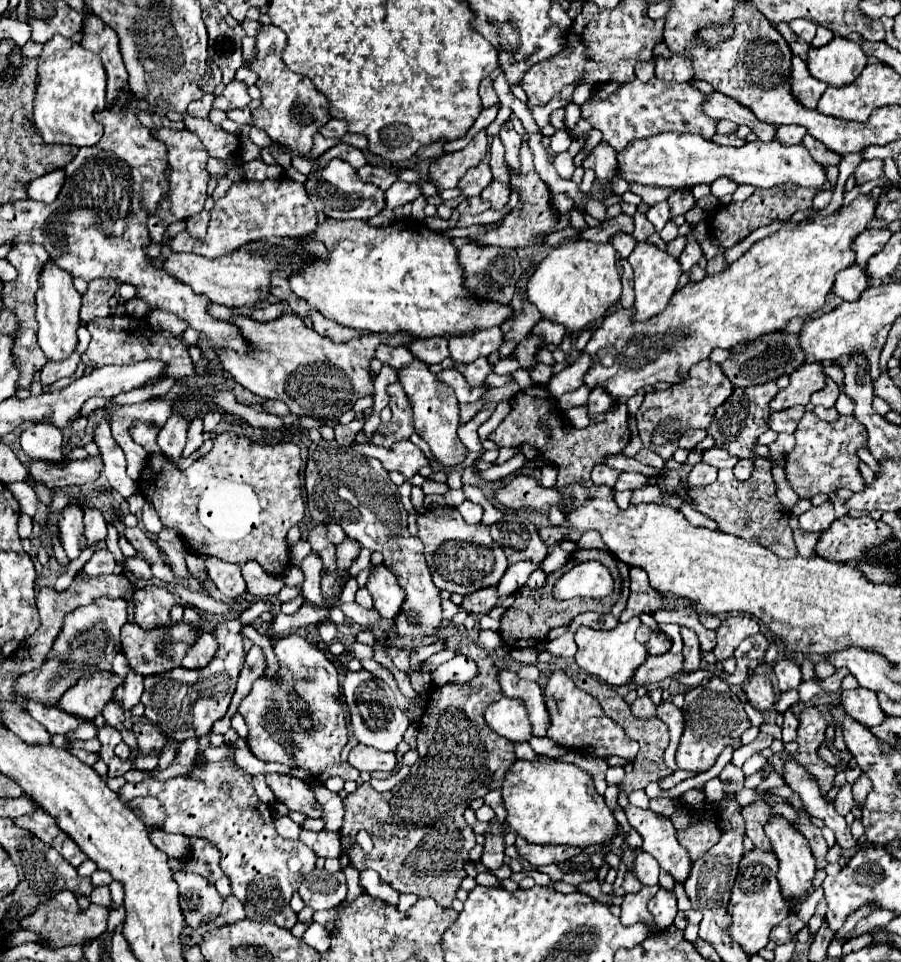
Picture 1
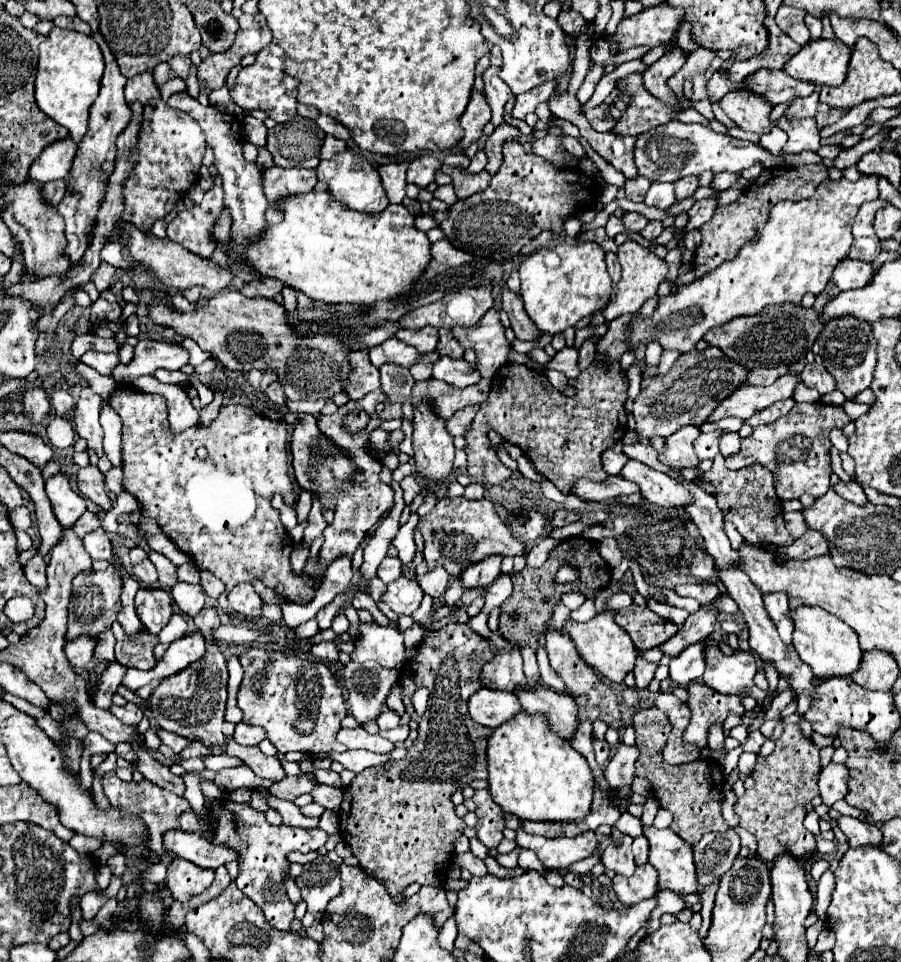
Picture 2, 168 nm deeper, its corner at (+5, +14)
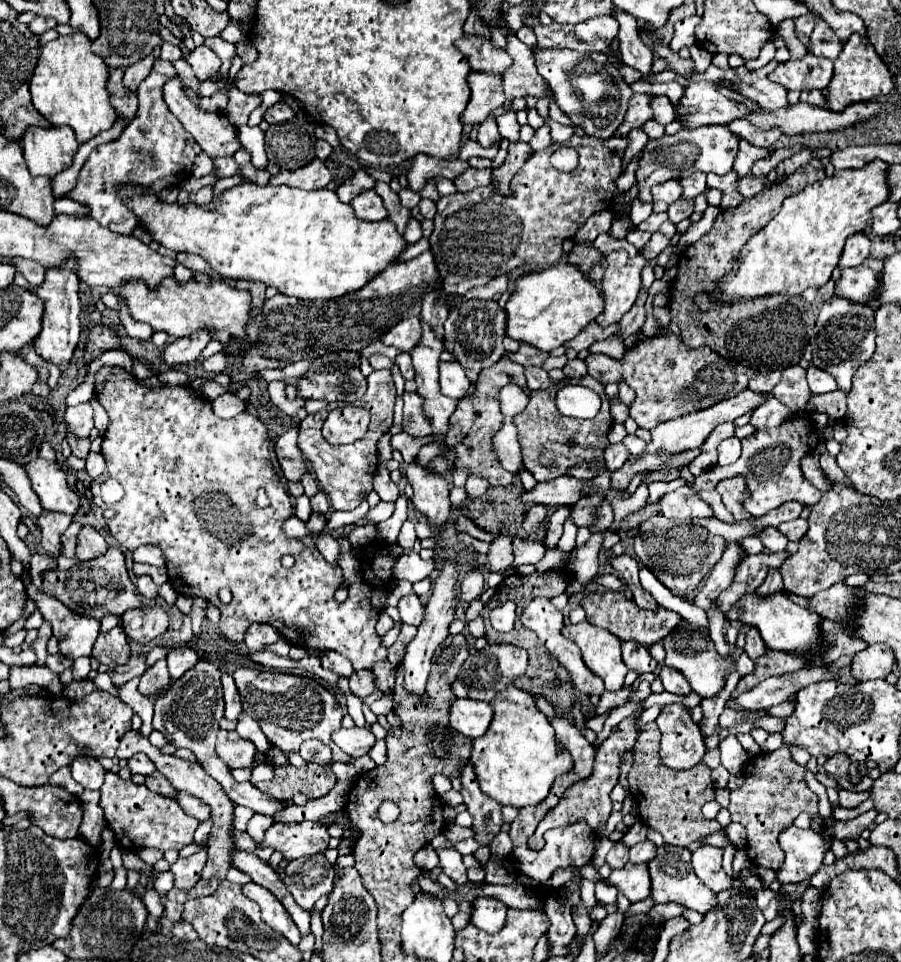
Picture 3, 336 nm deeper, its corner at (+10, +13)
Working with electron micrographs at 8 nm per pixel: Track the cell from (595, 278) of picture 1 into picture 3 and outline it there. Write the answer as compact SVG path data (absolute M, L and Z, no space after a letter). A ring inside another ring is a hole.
M560 262L560 264L554 264L546 270L520 276L514 282L514 290L512 290L510 300L506 304L506 312L508 312L506 334L518 342L526 342L526 344L536 346L538 350L550 352L552 348L558 348L560 344L572 340L588 322L592 322L602 312L602 308L604 308L604 298L602 298L602 292L594 286L594 282L588 280L578 270L578 266L570 266L568 262Z

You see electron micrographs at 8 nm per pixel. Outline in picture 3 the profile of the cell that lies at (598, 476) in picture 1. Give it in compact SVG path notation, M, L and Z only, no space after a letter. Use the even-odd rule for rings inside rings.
M608 444L606 450L604 450L604 460L606 460L606 466L610 472L622 468L622 464L628 460L630 452L626 450L624 444Z

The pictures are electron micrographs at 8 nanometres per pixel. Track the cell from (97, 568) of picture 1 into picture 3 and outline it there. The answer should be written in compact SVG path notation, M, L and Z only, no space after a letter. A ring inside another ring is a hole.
M84 526L82 532L78 534L78 546L76 546L76 558L78 560L94 560L106 554L108 544L106 540L98 534L96 528Z

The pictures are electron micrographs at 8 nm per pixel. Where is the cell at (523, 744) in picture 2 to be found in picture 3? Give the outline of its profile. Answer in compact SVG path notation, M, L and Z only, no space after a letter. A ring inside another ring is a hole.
M508 686L508 690L498 694L490 704L494 708L494 720L484 736L474 738L470 756L480 790L502 806L538 806L538 802L546 800L556 776L568 774L574 762L568 750L558 744L552 724L536 708L532 694Z

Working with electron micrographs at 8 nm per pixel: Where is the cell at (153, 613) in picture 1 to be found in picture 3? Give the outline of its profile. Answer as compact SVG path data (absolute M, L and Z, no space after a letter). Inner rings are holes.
M142 606L126 610L122 614L122 624L126 634L140 644L148 644L168 630L170 616L162 606Z

